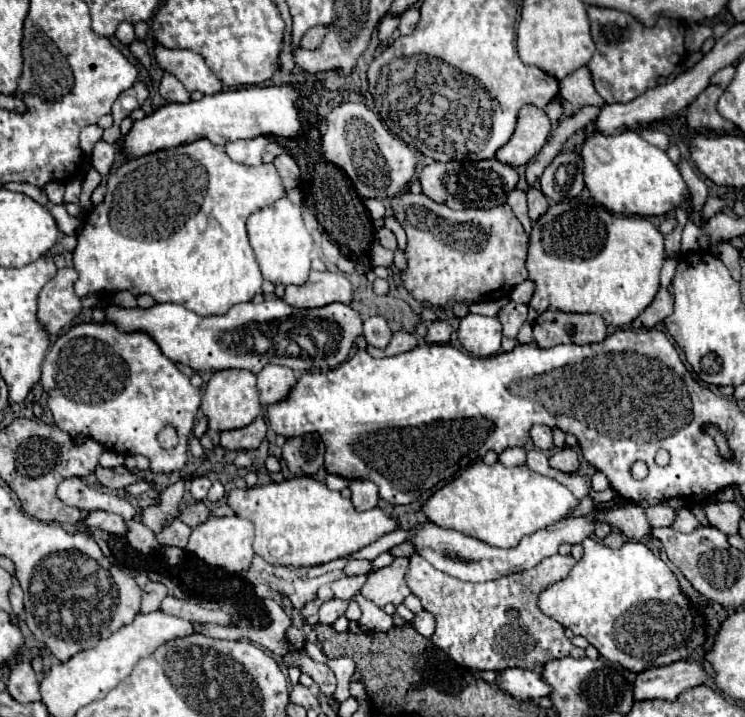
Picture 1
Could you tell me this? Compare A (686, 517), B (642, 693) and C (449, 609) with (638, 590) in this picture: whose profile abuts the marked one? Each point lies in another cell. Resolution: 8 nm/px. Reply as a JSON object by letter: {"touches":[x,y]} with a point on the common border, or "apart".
{"A":"apart","B":{"touches":[661,665]},"C":{"touches":[543,589]}}

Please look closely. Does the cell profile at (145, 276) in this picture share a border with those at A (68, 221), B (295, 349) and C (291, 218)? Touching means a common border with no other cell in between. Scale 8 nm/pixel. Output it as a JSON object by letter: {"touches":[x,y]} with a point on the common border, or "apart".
{"A":{"touches":[80,227]},"B":{"touches":[201,315]},"C":{"touches":[249,239]}}

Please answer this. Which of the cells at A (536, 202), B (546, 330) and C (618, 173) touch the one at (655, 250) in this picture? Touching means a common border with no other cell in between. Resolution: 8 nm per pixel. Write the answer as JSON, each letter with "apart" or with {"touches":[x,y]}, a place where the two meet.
{"A":{"touches":[543,213]},"B":{"touches":[576,312]},"C":{"touches":[622,214]}}

